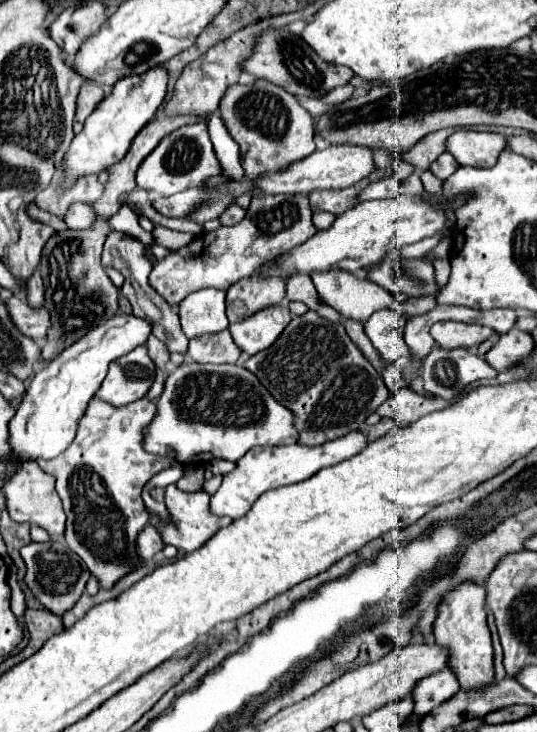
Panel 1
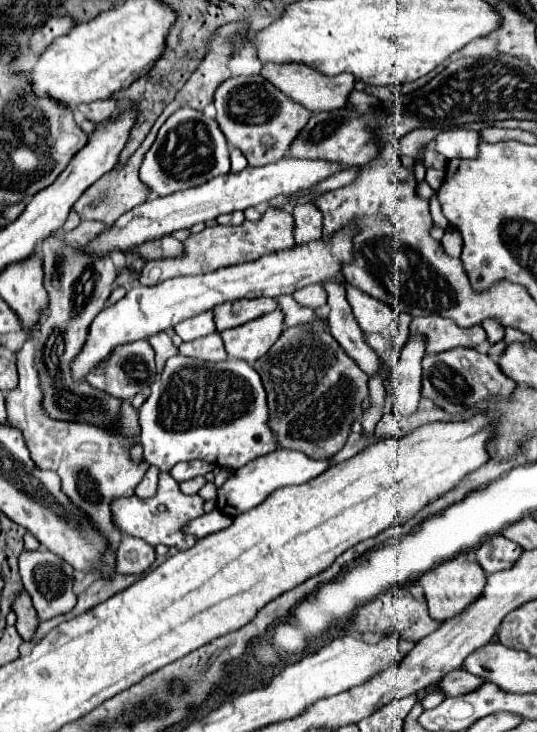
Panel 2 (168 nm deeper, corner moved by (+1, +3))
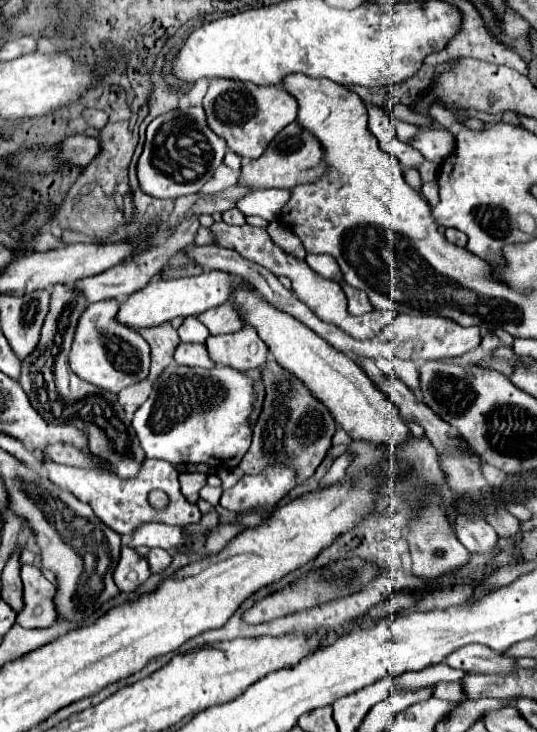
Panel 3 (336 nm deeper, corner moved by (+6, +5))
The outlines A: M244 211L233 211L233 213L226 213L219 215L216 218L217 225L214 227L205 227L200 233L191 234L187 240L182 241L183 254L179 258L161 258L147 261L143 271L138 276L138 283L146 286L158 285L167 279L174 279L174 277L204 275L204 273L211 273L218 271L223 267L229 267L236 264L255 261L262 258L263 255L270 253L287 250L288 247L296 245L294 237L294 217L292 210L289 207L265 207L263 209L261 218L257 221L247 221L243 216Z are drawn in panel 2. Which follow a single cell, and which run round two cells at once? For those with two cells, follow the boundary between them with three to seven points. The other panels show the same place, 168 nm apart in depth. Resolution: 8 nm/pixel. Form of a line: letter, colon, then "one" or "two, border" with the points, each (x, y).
A: two, border (244, 220), (236, 225), (217, 224)

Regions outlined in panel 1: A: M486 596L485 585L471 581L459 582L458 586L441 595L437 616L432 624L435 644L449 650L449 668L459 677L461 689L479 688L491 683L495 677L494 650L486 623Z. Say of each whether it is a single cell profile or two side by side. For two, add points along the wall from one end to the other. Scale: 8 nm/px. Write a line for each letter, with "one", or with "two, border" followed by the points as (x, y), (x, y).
A: one

